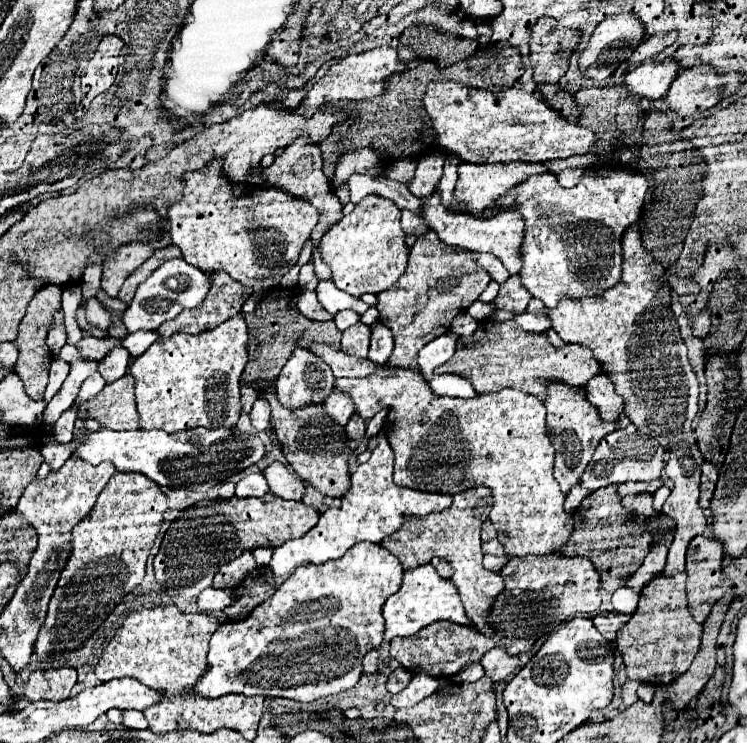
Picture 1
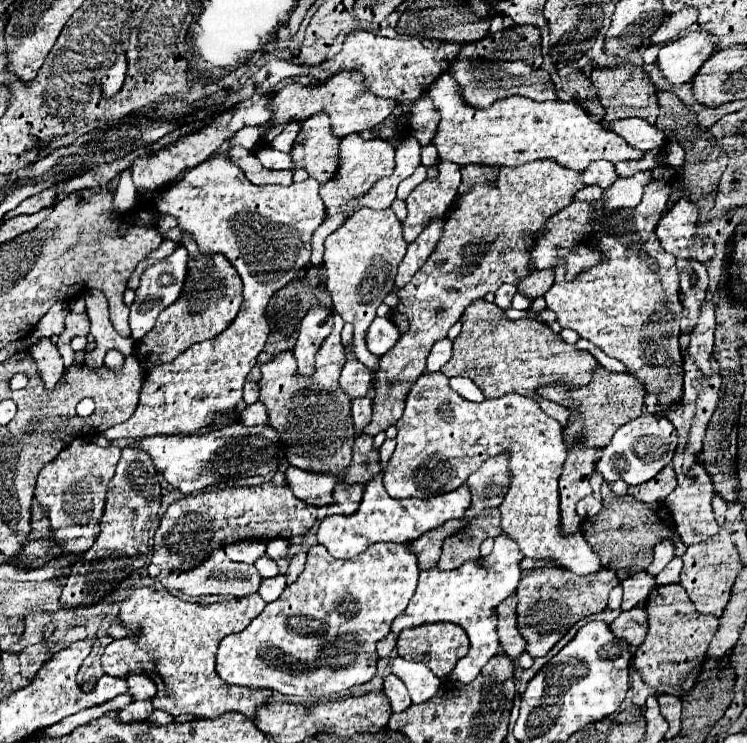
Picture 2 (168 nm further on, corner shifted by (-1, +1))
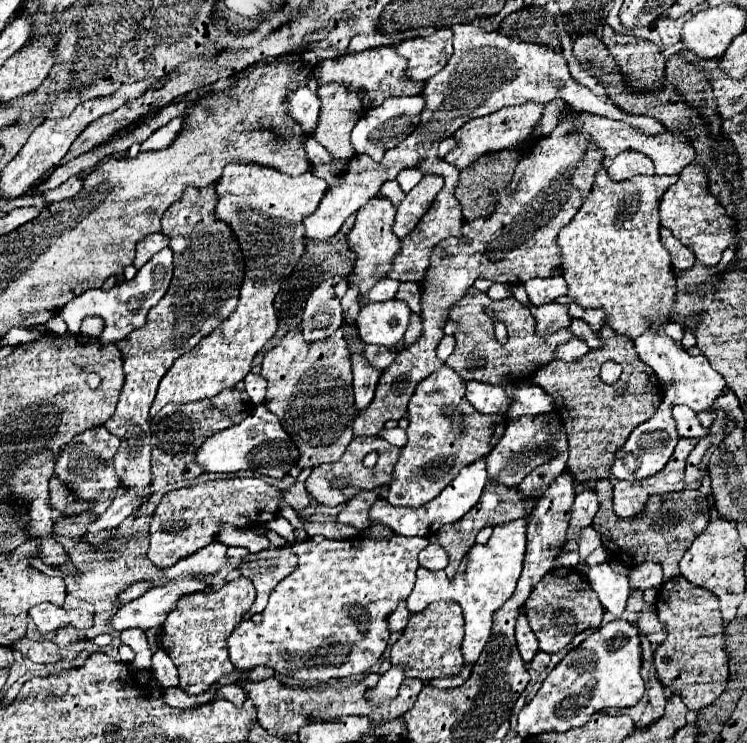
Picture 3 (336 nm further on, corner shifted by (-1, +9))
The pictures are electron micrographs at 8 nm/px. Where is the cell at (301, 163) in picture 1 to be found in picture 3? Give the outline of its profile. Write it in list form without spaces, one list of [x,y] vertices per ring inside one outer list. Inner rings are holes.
[[[342,82],[324,84],[318,88],[322,110],[320,110],[320,122],[314,130],[316,140],[334,156],[340,160],[350,160],[356,152],[350,144],[350,132],[352,126],[360,120],[360,114],[364,114],[362,102],[354,90],[348,90]]]

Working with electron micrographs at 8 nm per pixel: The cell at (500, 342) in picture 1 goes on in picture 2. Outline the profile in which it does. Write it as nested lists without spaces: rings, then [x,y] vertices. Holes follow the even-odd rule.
[[[474,300],[464,316],[462,316],[462,332],[454,340],[452,358],[442,366],[442,374],[450,376],[468,376],[486,398],[500,398],[508,392],[518,392],[528,398],[540,398],[538,390],[540,386],[552,386],[560,384],[566,390],[580,388],[592,380],[592,374],[598,366],[598,360],[584,350],[578,350],[576,346],[566,344],[556,332],[550,330],[550,326],[536,322],[532,318],[520,318],[520,320],[508,320],[506,312],[498,308],[496,304],[490,304],[486,300]]]

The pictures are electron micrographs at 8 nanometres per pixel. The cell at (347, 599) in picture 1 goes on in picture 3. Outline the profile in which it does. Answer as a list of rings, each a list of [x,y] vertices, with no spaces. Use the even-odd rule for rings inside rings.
[[[314,536],[296,542],[292,550],[300,558],[298,568],[272,590],[260,624],[242,620],[236,626],[228,638],[230,662],[240,670],[272,666],[278,674],[298,680],[330,680],[366,672],[386,650],[390,638],[388,616],[396,610],[400,600],[408,598],[412,592],[418,570],[418,552],[426,546],[428,538],[418,536],[392,536],[390,540],[328,540],[324,536]]]

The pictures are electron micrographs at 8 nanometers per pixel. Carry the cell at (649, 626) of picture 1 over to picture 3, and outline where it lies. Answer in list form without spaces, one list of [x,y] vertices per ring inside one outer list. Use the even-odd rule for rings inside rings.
[[[676,576],[662,584],[662,590],[658,592],[658,598],[656,598],[656,610],[658,610],[658,620],[668,628],[666,642],[662,642],[654,652],[656,672],[662,680],[662,684],[668,690],[672,690],[676,696],[680,696],[688,710],[698,712],[698,710],[710,706],[726,690],[726,682],[730,678],[728,676],[728,660],[730,658],[724,652],[726,638],[724,638],[724,620],[722,620],[722,614],[718,608],[718,598],[710,590],[704,590],[704,588],[688,582],[686,578]]]

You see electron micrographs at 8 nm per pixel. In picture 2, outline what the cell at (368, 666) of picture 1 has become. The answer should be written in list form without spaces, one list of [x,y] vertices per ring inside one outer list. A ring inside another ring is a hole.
[[[388,634],[388,636],[386,636],[384,640],[380,640],[378,646],[376,646],[378,658],[386,658],[386,656],[394,650],[394,646],[396,646],[396,636],[394,636],[394,634]]]

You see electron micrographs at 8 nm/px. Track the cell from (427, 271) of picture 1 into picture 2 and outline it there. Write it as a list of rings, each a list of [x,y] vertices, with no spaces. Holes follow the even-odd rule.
[[[536,160],[536,162],[522,164],[518,168],[500,168],[496,180],[480,182],[478,186],[470,186],[464,194],[456,196],[456,202],[452,206],[454,210],[448,212],[444,218],[444,234],[440,236],[436,250],[430,254],[428,262],[412,276],[408,286],[394,290],[394,294],[400,298],[400,304],[390,310],[390,318],[392,314],[404,314],[410,326],[406,332],[400,334],[394,348],[380,358],[380,370],[374,382],[374,390],[376,390],[374,414],[368,428],[364,428],[366,434],[376,436],[378,432],[384,432],[388,426],[396,424],[396,420],[404,412],[404,400],[410,386],[426,370],[426,356],[432,344],[446,338],[448,330],[458,322],[458,318],[464,314],[470,302],[484,298],[484,294],[488,292],[496,292],[498,286],[504,282],[516,284],[518,278],[532,272],[528,270],[526,246],[536,238],[538,230],[544,226],[544,222],[552,214],[556,214],[558,210],[566,208],[572,202],[572,196],[582,186],[584,182],[580,180],[580,172],[562,168],[560,164],[552,160]]]

